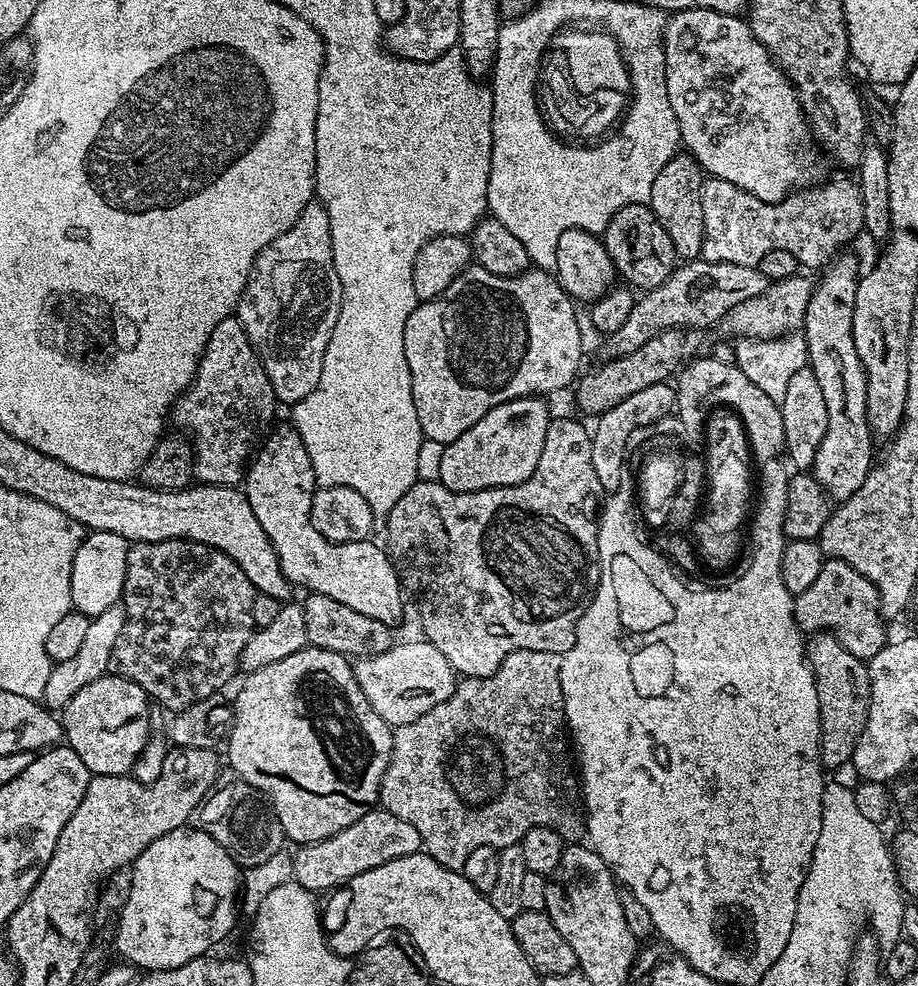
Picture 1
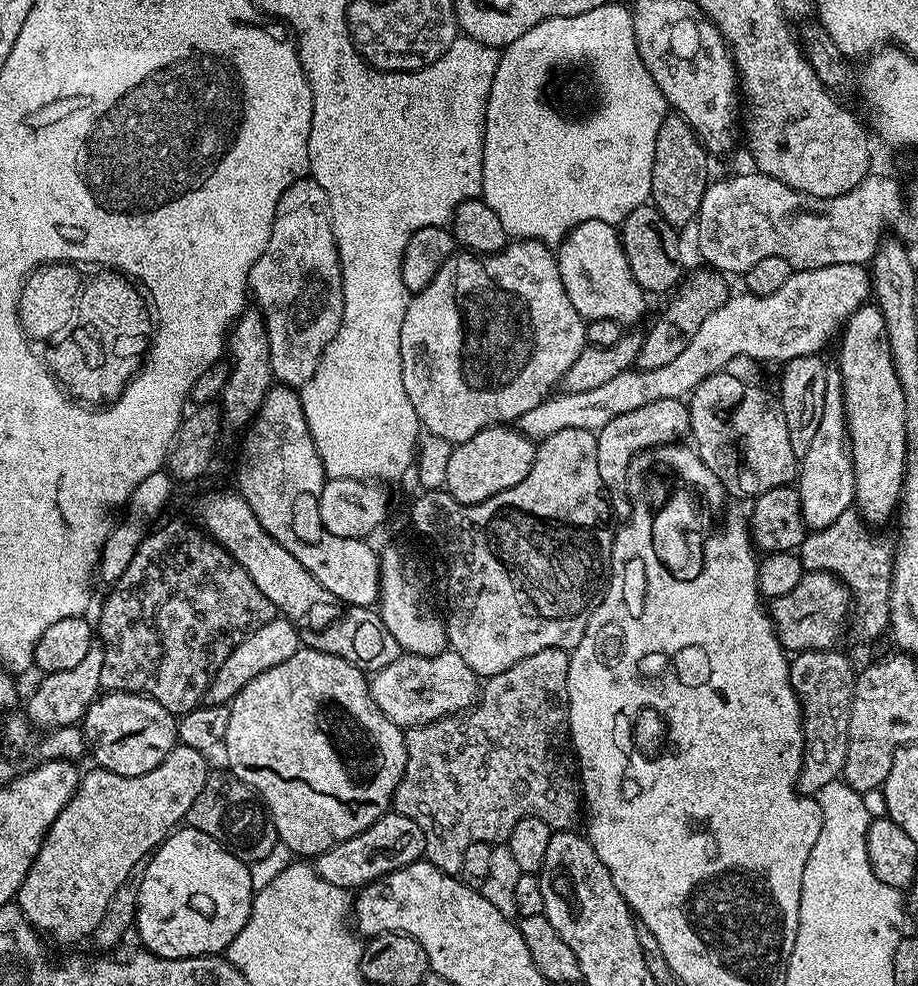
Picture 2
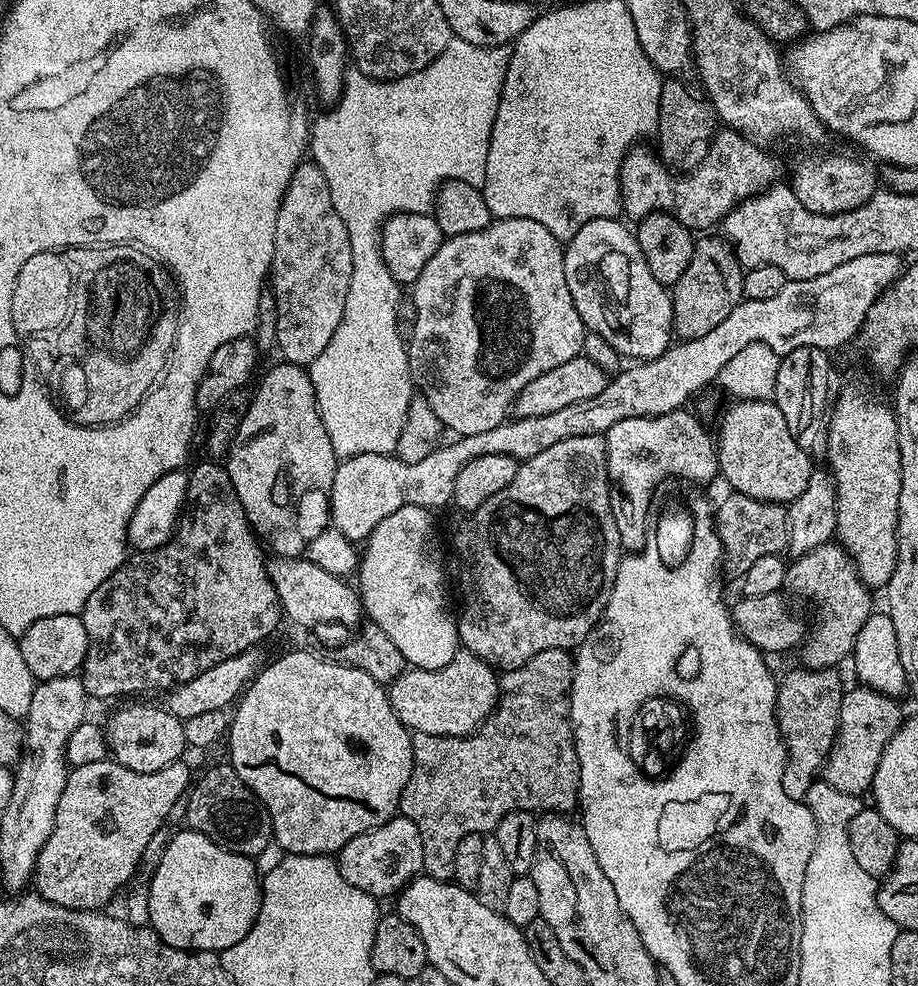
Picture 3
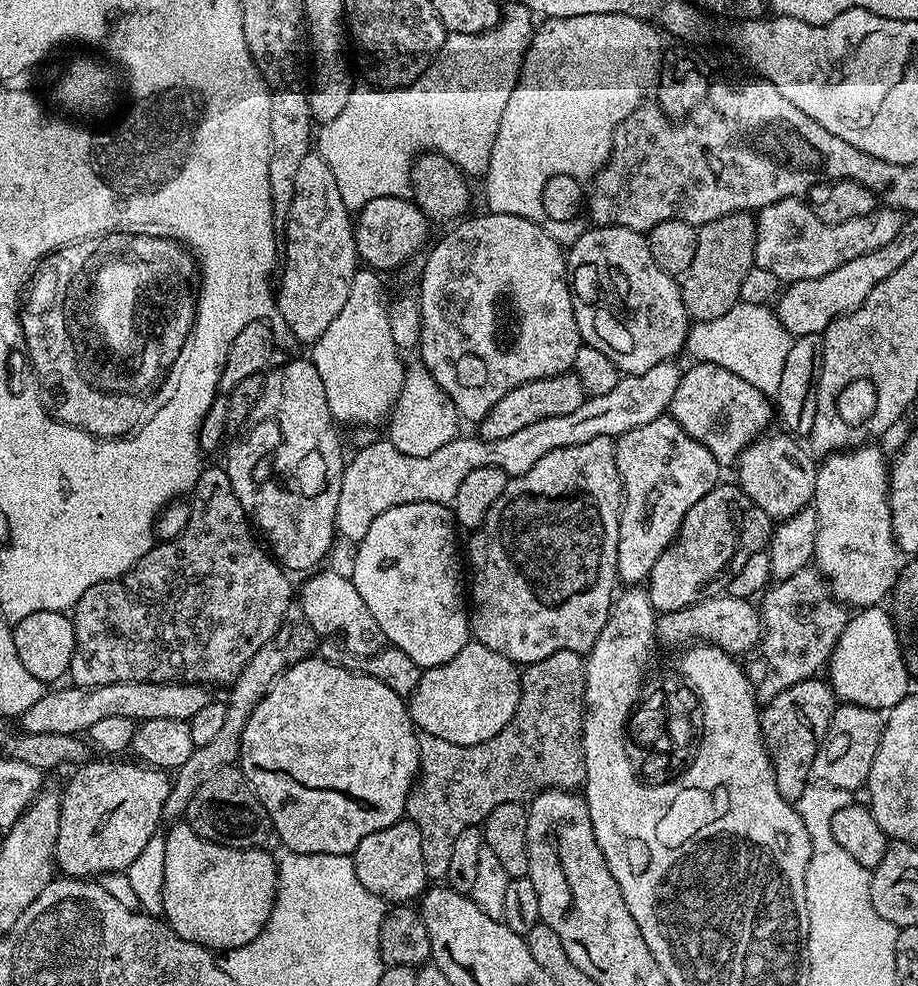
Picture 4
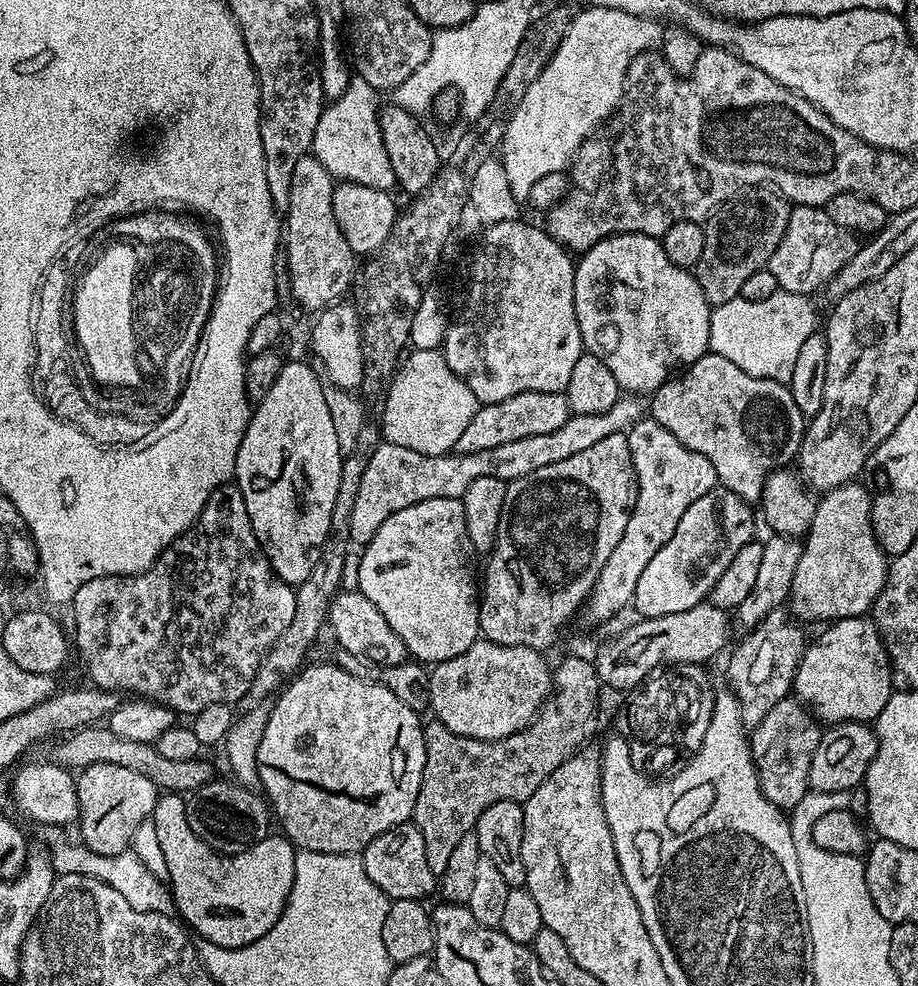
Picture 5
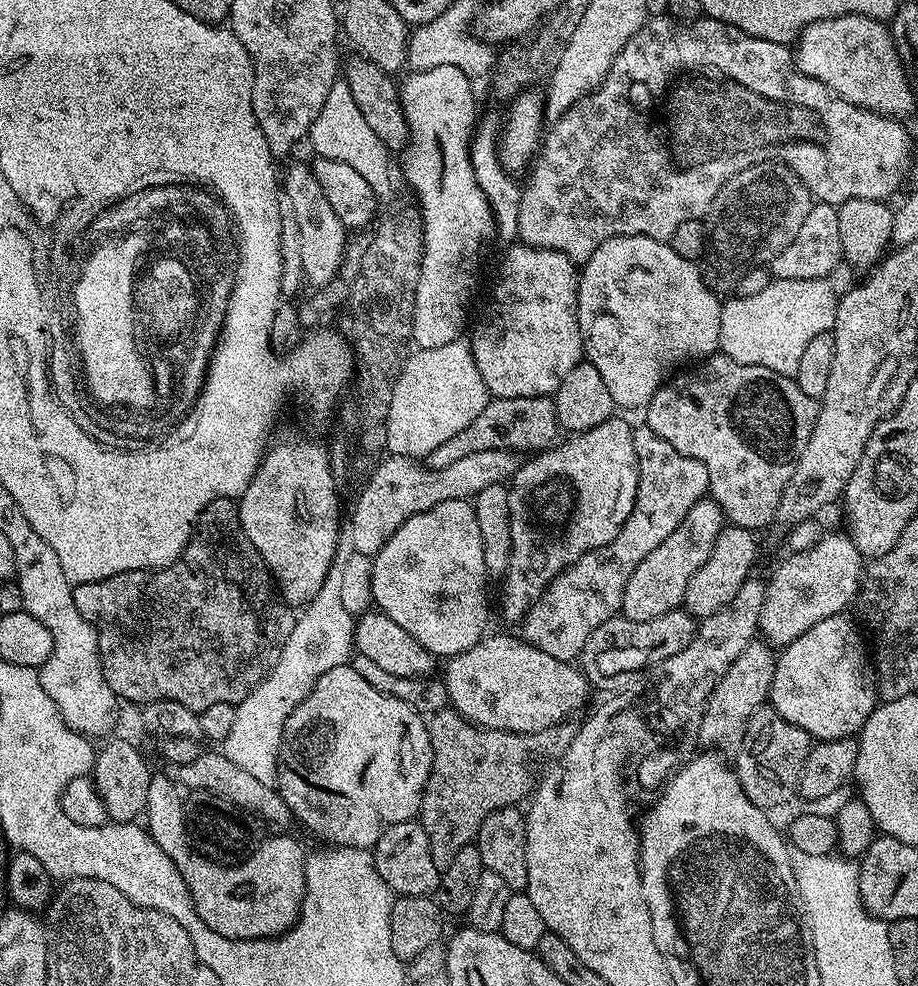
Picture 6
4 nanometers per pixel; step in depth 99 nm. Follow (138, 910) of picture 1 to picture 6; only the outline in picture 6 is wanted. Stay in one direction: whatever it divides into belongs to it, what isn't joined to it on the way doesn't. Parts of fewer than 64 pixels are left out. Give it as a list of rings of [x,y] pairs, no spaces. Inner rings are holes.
[[[153,775],[150,790],[146,790],[142,816],[148,819],[146,831],[166,854],[170,854],[174,866],[178,866],[202,922],[219,936],[231,940],[267,940],[283,936],[300,919],[306,886],[303,846],[292,836],[269,835],[239,862],[207,859],[194,850],[193,841],[188,839],[180,795],[181,789],[171,775]]]

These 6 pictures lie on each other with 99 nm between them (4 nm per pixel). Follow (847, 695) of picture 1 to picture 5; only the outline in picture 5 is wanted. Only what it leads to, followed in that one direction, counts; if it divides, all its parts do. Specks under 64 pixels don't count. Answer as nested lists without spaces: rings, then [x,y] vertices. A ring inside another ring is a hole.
[[[785,698],[774,702],[770,714],[758,722],[758,726],[751,729],[750,743],[752,746],[752,761],[758,774],[758,782],[762,794],[774,806],[781,810],[791,810],[802,802],[807,792],[810,762],[814,758],[814,750],[818,750],[822,732],[818,727],[811,711],[801,704],[799,699]]]

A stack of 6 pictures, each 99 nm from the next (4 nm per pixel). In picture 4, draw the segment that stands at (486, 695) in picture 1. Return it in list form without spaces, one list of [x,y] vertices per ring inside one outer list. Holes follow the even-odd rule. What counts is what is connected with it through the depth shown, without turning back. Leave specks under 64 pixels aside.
[[[558,650],[558,654],[550,654],[550,658],[542,658],[542,662],[534,662],[527,665],[522,672],[522,706],[517,708],[514,718],[494,738],[486,742],[478,742],[478,746],[454,746],[454,742],[446,742],[446,738],[429,736],[427,734],[419,737],[420,742],[420,770],[412,791],[408,793],[408,806],[406,809],[407,819],[418,826],[422,834],[422,862],[426,862],[426,874],[429,881],[440,882],[445,879],[450,870],[450,853],[454,847],[454,841],[458,834],[467,828],[475,828],[483,825],[484,820],[494,810],[494,806],[503,804],[519,804],[531,801],[533,796],[540,792],[547,792],[550,788],[563,788],[565,790],[576,790],[584,782],[584,666],[586,660],[579,652],[570,650]]]

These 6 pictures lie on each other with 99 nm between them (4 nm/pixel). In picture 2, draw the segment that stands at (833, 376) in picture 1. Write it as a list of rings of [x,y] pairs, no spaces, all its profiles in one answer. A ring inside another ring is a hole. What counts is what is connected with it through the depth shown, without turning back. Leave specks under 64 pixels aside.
[[[836,378],[826,382],[826,398],[818,430],[810,442],[810,450],[798,464],[798,491],[802,502],[802,518],[808,530],[830,526],[841,514],[853,507],[856,498],[852,446],[848,443],[848,419],[844,409],[844,390]]]

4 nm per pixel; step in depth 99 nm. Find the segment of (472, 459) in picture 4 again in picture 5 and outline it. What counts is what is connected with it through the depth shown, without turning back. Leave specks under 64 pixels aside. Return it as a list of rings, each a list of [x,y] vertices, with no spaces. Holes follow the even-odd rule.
[[[632,394],[621,395],[610,410],[602,414],[571,415],[566,426],[558,426],[554,434],[534,434],[530,438],[518,438],[514,442],[502,442],[493,448],[477,452],[462,452],[443,456],[427,456],[403,446],[380,442],[371,451],[362,484],[355,499],[354,512],[350,519],[351,543],[363,546],[378,534],[378,528],[390,514],[398,514],[398,510],[406,510],[406,506],[414,506],[426,498],[461,499],[466,494],[470,482],[477,478],[502,478],[517,480],[526,478],[526,474],[534,474],[534,470],[542,470],[542,466],[550,466],[553,462],[562,462],[594,446],[594,442],[602,442],[602,438],[610,438],[610,434],[627,433],[628,429],[645,415],[646,408],[639,404]]]

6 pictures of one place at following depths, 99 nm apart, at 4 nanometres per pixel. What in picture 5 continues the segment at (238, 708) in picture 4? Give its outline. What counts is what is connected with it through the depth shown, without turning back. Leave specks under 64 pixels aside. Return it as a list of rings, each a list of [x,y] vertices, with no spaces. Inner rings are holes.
[[[326,538],[320,551],[318,562],[314,564],[310,577],[306,582],[297,585],[295,596],[294,617],[291,624],[279,636],[278,641],[267,652],[266,658],[260,663],[258,674],[250,690],[244,696],[243,705],[248,708],[257,707],[274,688],[279,689],[283,682],[296,674],[305,663],[305,656],[310,646],[315,642],[321,628],[327,621],[328,607],[333,597],[341,589],[342,569],[344,561],[352,546],[351,540],[332,540]],[[304,660],[304,661],[303,661]]]

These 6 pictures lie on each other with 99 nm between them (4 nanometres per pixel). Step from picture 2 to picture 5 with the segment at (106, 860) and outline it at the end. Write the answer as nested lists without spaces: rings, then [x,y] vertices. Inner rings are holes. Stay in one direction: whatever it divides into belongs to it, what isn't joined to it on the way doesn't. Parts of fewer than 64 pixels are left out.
[[[98,762],[79,769],[76,789],[80,807],[79,839],[94,854],[107,856],[129,851],[138,826],[151,817],[158,795],[150,778],[137,774],[135,770],[126,770],[126,766],[114,766],[114,762]]]

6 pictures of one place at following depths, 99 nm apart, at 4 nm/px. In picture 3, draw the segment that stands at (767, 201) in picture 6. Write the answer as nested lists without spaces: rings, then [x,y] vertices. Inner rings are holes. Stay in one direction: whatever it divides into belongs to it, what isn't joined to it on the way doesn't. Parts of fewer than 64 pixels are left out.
[[[704,234],[695,241],[690,266],[682,270],[682,278],[671,285],[672,331],[680,340],[697,340],[702,334],[710,334],[718,322],[723,322],[744,299],[745,269],[740,267],[738,258],[727,239],[716,234]]]

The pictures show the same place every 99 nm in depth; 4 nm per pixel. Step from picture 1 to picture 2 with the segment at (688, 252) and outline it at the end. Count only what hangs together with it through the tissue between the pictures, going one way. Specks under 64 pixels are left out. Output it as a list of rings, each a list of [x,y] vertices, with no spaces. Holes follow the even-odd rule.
[[[670,114],[665,118],[662,130],[658,130],[650,200],[662,214],[662,218],[666,218],[666,222],[670,222],[677,230],[683,229],[683,224],[691,225],[700,213],[704,191],[710,183],[708,159],[708,149],[682,117]]]

